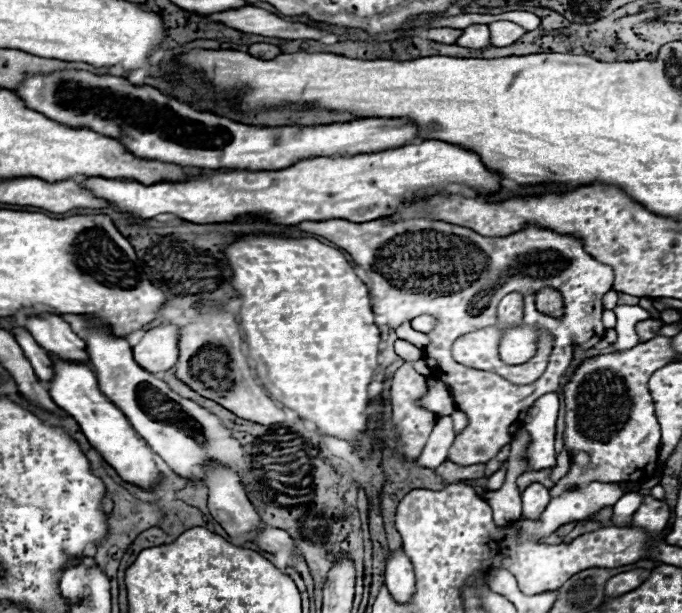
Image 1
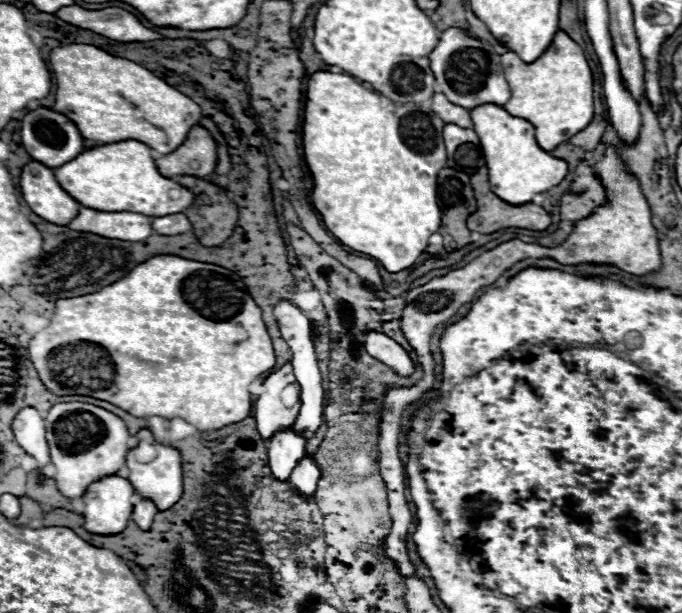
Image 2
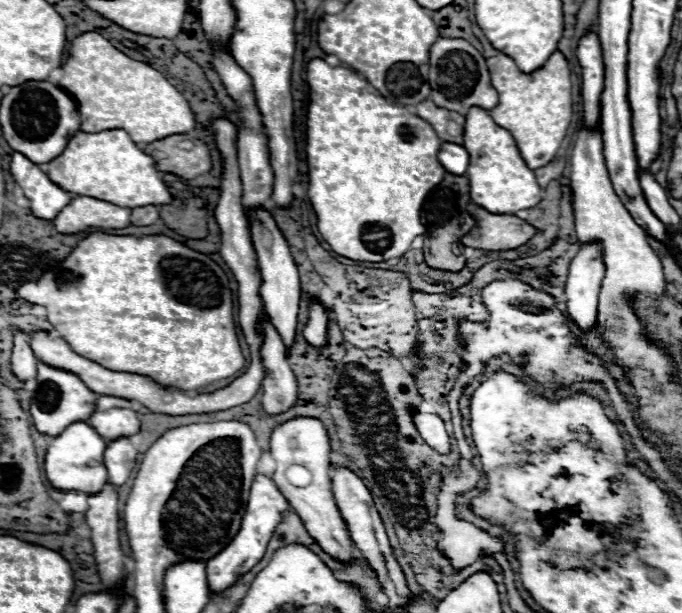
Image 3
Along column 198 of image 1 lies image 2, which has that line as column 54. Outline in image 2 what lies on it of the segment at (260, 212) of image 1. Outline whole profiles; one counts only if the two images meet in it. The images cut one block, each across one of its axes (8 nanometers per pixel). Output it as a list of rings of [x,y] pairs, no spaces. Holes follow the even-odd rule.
[[[40,162],[22,168],[20,190],[32,212],[52,224],[68,226],[80,210],[80,204],[60,188],[54,172]]]

